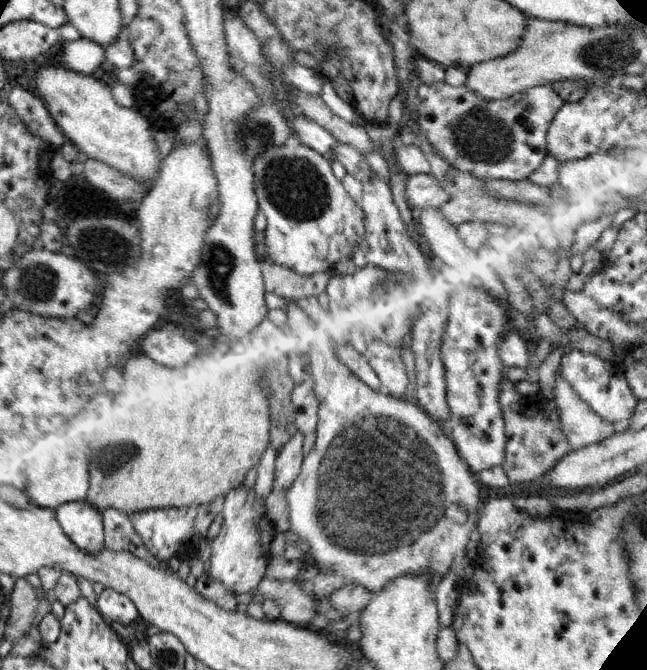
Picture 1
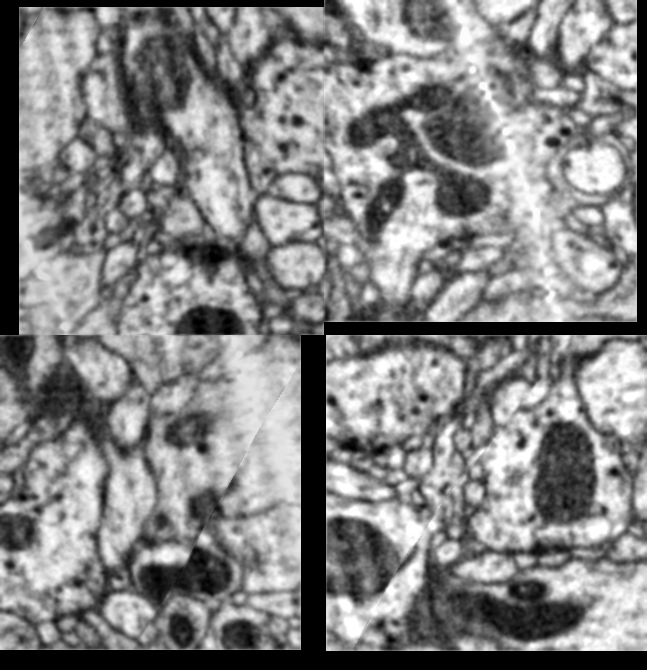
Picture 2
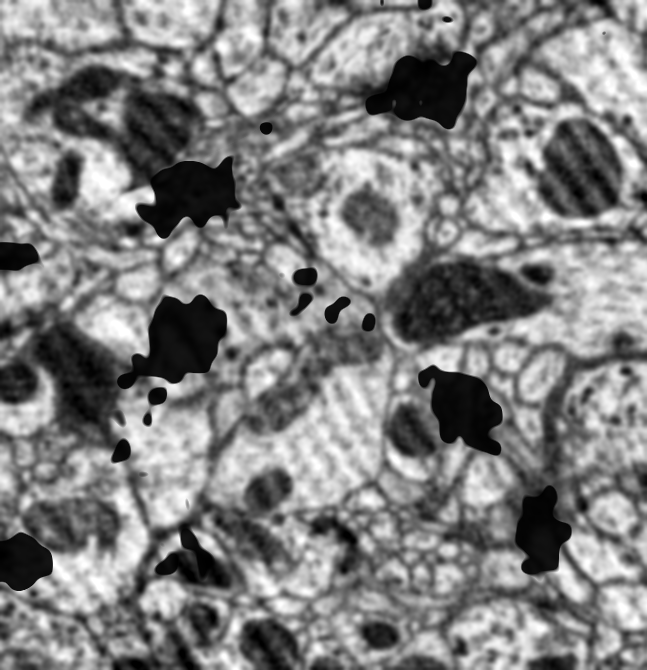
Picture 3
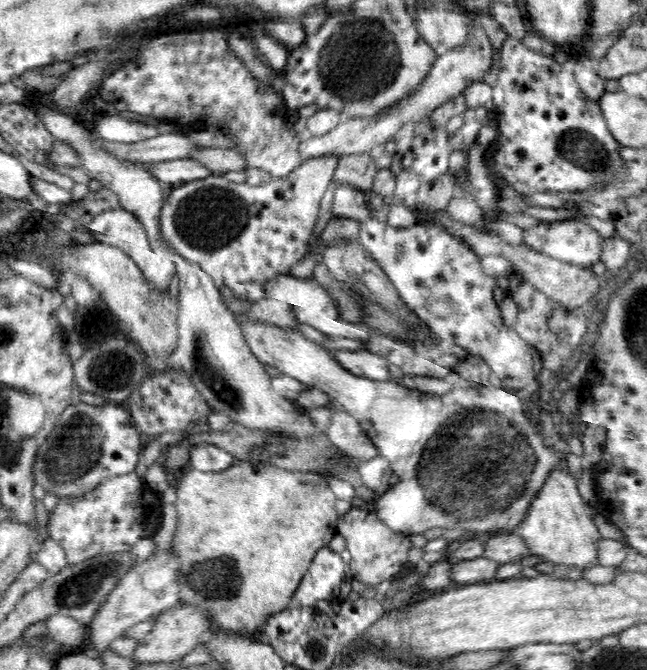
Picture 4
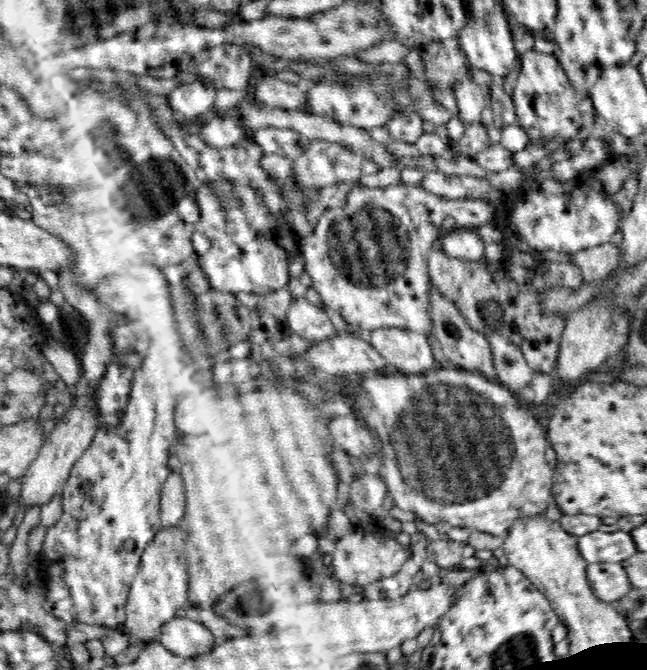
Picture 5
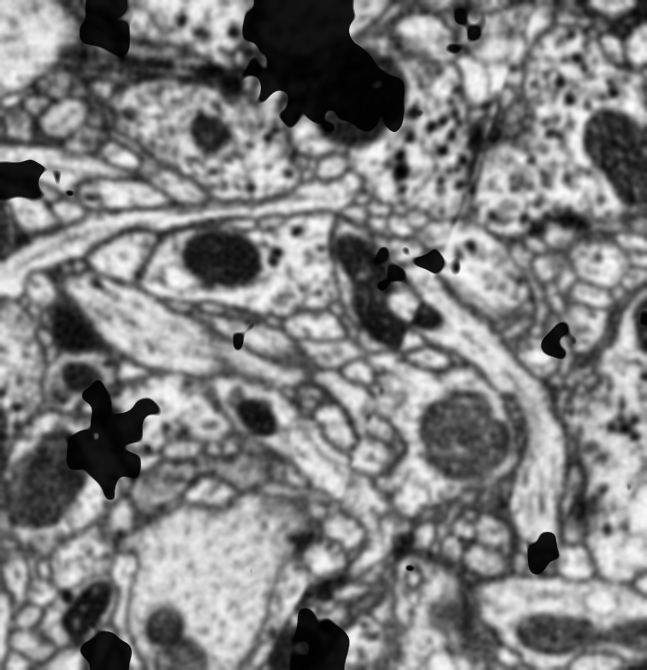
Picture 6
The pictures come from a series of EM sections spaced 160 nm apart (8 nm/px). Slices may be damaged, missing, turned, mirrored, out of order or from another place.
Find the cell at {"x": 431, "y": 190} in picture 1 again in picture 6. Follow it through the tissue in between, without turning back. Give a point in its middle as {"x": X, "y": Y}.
{"x": 266, "y": 272}

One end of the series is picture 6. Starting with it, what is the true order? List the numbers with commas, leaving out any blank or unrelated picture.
6, 4, 1, 5, 2, 3

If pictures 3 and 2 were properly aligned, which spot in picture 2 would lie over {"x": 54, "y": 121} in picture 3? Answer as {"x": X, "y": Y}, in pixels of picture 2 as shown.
{"x": 400, "y": 114}

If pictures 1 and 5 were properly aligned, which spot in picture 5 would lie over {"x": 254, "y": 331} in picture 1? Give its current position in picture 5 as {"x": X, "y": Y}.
{"x": 251, "y": 369}

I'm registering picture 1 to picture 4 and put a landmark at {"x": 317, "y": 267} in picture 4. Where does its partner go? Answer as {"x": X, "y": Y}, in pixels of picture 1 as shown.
{"x": 367, "y": 293}

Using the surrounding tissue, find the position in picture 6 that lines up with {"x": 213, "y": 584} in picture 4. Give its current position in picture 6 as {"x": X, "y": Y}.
{"x": 165, "y": 622}

